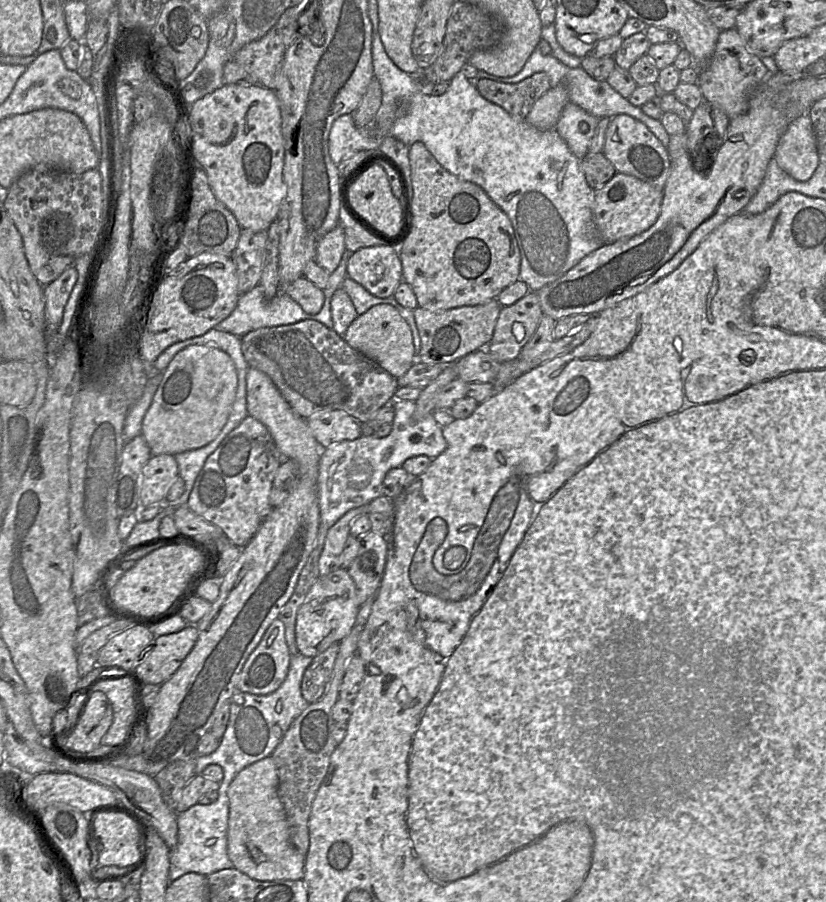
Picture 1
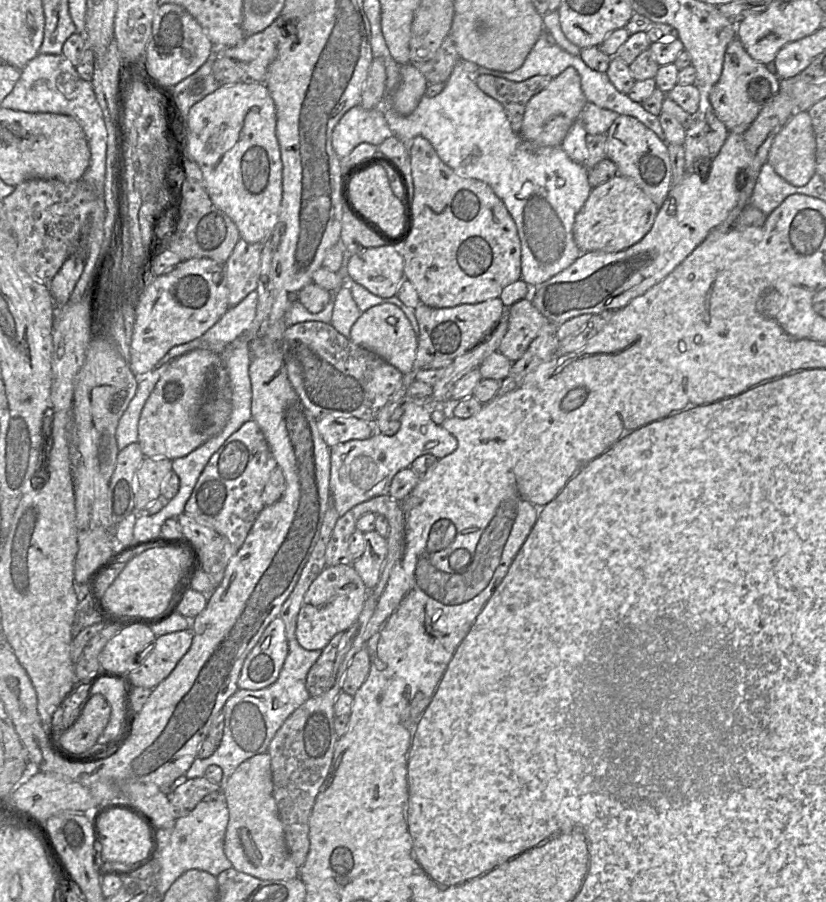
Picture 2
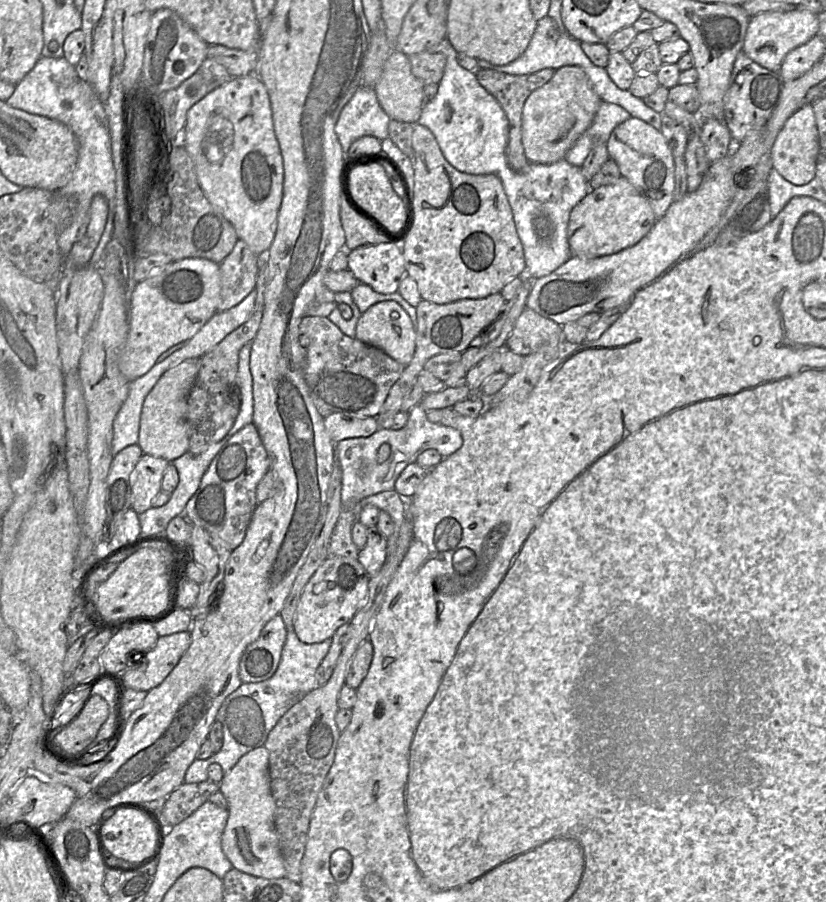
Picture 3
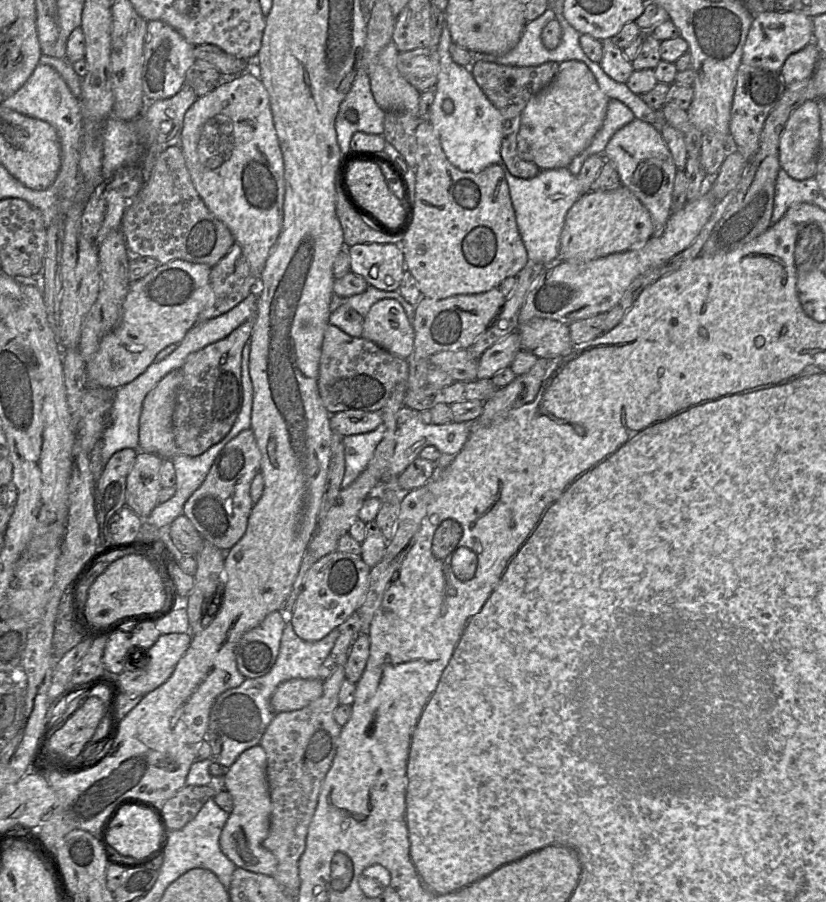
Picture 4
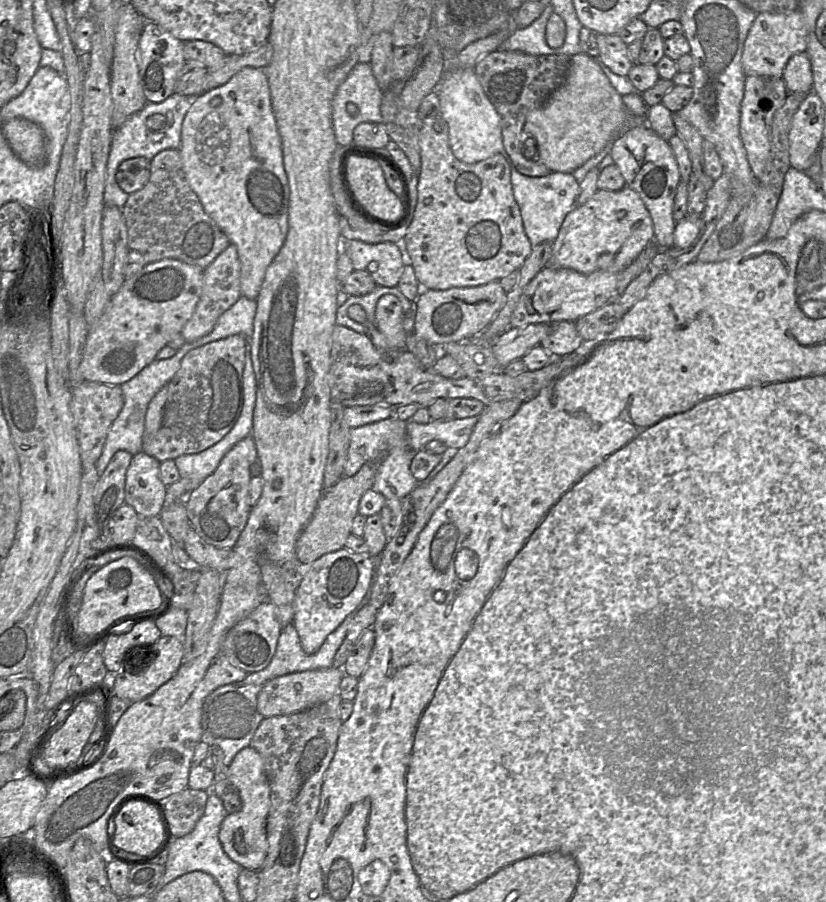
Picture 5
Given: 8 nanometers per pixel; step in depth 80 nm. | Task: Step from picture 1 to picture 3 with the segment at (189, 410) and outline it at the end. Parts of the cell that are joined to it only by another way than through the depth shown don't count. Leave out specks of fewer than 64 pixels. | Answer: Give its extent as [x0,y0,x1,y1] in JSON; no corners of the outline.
[139,359,199,461]

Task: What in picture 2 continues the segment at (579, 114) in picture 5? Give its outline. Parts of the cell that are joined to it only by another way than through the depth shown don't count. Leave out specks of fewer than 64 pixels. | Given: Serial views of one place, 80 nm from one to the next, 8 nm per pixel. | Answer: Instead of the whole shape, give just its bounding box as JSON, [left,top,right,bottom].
[520,67,587,147]

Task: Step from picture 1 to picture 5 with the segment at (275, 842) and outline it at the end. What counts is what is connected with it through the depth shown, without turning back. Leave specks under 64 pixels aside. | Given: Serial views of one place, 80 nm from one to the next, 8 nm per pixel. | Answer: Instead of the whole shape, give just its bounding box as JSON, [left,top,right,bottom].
[219,746,270,871]

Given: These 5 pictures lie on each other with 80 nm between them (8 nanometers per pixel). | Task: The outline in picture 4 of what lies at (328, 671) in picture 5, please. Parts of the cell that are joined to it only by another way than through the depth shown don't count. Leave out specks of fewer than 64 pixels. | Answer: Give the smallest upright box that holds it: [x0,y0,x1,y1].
[270,678,323,712]

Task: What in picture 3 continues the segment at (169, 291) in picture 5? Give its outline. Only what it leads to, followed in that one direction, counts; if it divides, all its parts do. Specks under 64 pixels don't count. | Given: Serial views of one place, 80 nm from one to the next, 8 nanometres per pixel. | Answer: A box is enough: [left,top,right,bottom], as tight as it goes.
[118,258,220,381]

